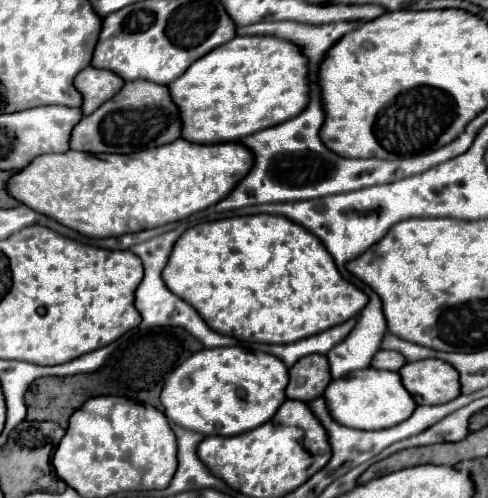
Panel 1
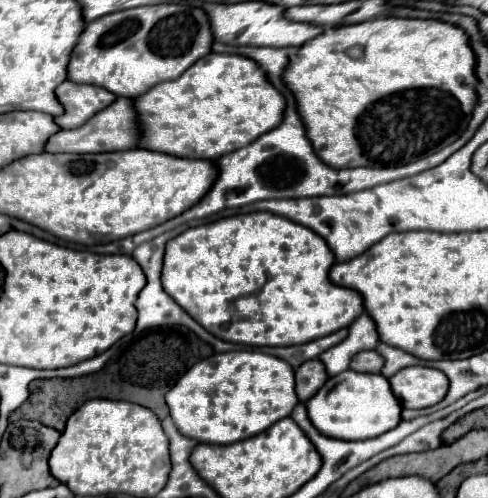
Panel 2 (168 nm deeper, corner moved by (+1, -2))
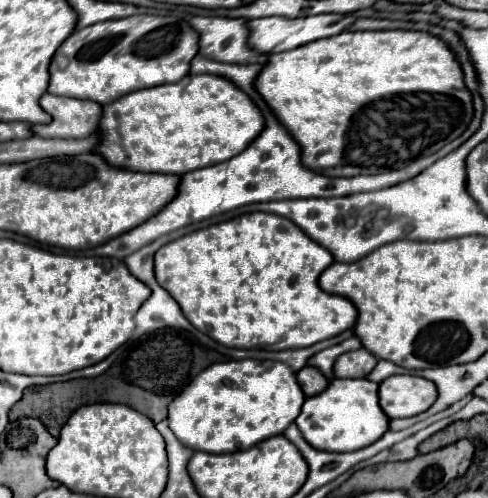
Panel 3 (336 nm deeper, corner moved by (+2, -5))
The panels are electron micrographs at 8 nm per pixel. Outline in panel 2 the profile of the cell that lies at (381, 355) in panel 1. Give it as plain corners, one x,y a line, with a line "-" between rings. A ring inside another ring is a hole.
360,351
350,363
350,369
364,373
380,373
382,367
384,367
384,359
376,351

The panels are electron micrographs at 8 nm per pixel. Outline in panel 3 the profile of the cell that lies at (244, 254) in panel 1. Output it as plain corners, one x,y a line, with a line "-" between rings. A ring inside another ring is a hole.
251,212
251,214
243,214
239,218
233,218
229,222
221,222
203,230
197,230
193,234
187,234
179,240
173,240
169,244
165,244
157,254
155,254
155,278
157,282
177,300
177,304
181,306
185,318
203,334
207,334
213,340
223,340
219,344
223,346
231,346
231,348
265,348
265,350
287,350
287,348
297,348
297,346
313,346
313,342
321,342
325,338
333,338
349,328
355,326
355,318
357,318
357,310
355,306
341,296
333,296
327,294
319,288
317,278
319,274
333,264
333,256
329,254
329,250
325,250
323,246
319,246
317,242
313,242
303,230
299,230
297,226
293,226
293,222
289,222
287,218
281,218
277,214
269,214
269,212

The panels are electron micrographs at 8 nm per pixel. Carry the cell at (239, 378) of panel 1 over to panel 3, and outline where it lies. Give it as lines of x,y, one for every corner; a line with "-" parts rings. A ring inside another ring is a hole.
229,360
211,364
201,374
197,374
191,384
169,404
169,428
177,440
191,450
201,450
209,454
225,454
237,450
249,450
255,444
279,436
287,426
299,416
305,402
305,394
297,384
295,372
283,362
273,360

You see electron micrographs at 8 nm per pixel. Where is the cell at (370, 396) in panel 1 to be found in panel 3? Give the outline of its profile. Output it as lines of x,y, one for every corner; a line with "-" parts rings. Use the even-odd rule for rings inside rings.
365,378
331,380
321,394
305,400
295,424
311,446
325,452
351,452
365,448
389,430
389,418
381,414
381,406
377,402
377,384

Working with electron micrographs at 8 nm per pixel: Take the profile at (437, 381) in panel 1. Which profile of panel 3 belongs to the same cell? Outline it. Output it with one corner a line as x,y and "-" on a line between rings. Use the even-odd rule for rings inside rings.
391,376
379,384
379,404
389,418
409,418
435,402
435,390
433,382
419,376

